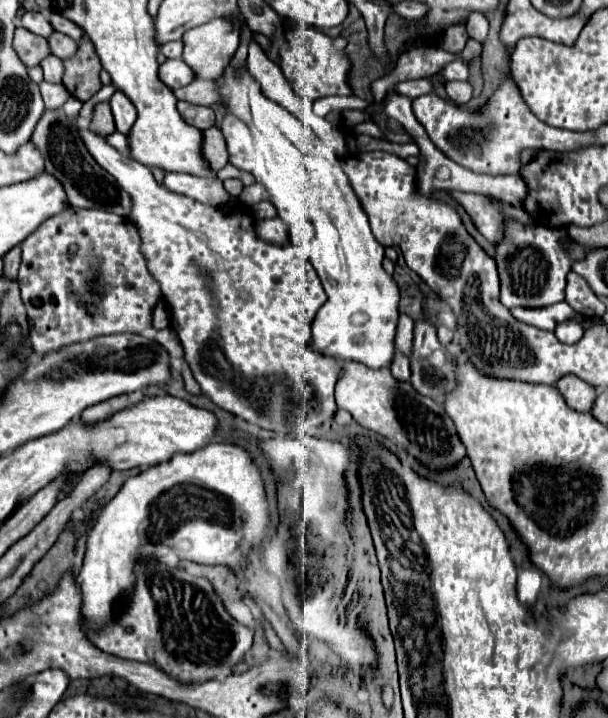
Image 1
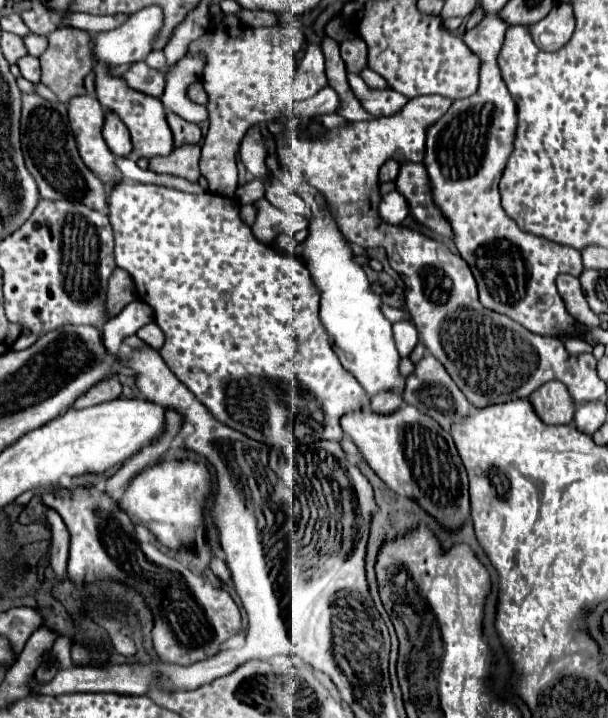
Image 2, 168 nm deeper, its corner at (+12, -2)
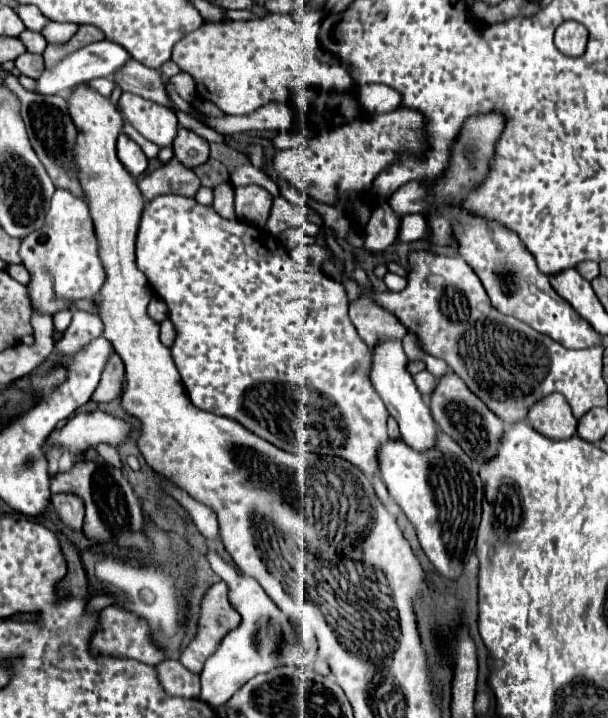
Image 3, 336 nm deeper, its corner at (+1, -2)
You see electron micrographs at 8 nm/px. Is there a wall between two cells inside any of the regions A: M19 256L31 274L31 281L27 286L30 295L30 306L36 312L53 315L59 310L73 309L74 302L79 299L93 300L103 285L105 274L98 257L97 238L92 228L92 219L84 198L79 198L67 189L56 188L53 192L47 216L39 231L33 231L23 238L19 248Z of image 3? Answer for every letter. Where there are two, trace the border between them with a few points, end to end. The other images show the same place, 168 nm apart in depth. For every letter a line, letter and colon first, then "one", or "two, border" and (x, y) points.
A: one

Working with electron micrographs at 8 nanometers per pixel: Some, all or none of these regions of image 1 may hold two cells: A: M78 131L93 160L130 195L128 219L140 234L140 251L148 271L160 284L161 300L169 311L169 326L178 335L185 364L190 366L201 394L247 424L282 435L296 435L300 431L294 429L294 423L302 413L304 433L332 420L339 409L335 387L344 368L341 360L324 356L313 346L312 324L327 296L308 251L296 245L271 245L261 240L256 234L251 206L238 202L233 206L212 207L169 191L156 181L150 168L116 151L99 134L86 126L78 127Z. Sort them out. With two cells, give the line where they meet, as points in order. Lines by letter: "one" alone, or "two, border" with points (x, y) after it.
A: one

